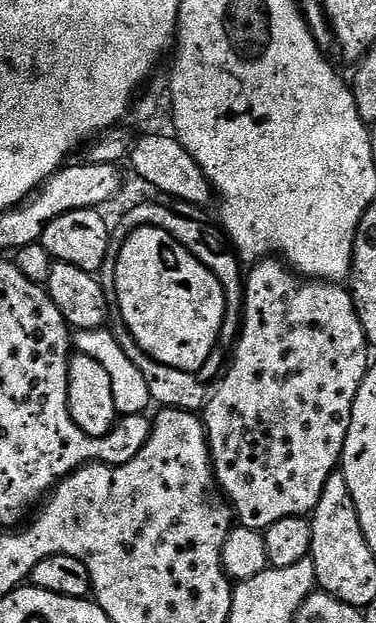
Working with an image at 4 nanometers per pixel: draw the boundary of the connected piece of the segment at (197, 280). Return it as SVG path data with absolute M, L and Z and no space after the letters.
M145 225L140 227L136 231L125 234L121 238L122 246L117 246L115 263L115 289L116 289L116 313L122 316L122 321L126 324L126 329L131 333L132 341L139 346L146 353L147 356L151 357L152 360L158 361L161 365L166 365L168 368L179 369L182 372L188 372L197 374L198 369L202 369L206 365L206 360L214 353L214 344L219 344L222 336L222 323L226 319L226 300L222 294L222 288L220 283L212 275L212 271L208 271L208 267L204 267L198 262L191 253L187 251L172 235L168 235L168 231L160 231L156 227L151 225Z

